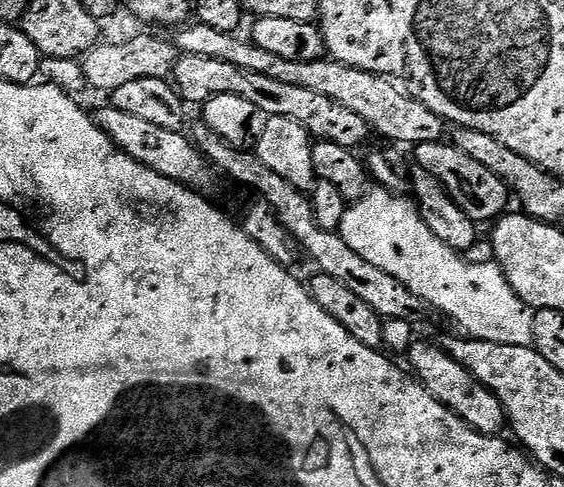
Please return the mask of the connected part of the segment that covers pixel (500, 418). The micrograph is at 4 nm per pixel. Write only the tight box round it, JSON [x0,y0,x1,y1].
[405,338,508,436]

